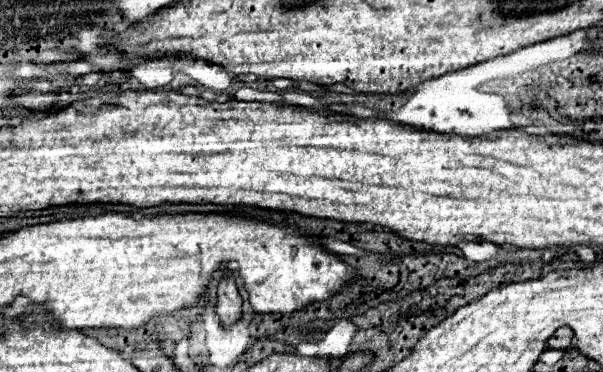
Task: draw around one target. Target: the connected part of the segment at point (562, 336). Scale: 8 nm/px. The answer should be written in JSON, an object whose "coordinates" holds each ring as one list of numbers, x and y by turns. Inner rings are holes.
{"coordinates":[[560,328,558,332,554,332,550,336,548,346,550,348,556,348,556,350,566,350,572,344,572,338,574,338,574,332,570,328]]}

